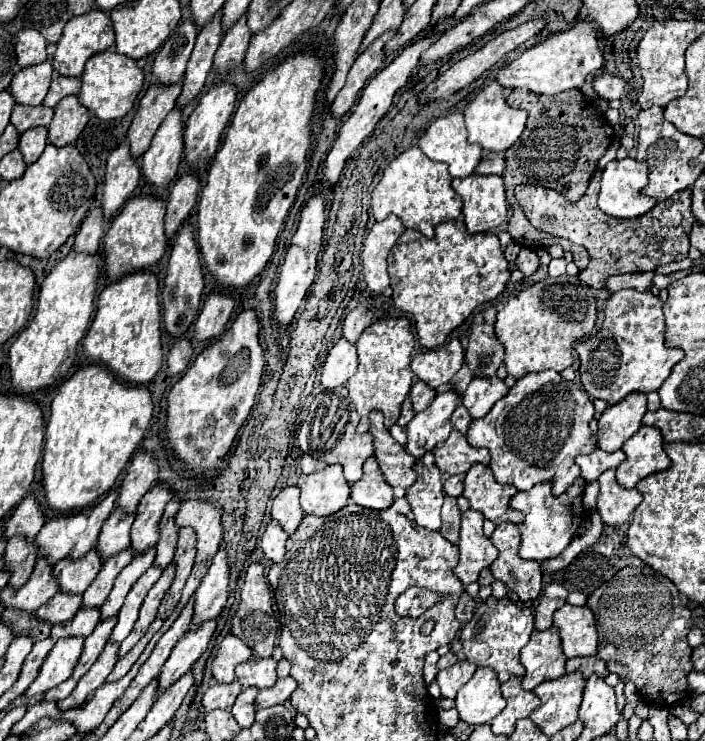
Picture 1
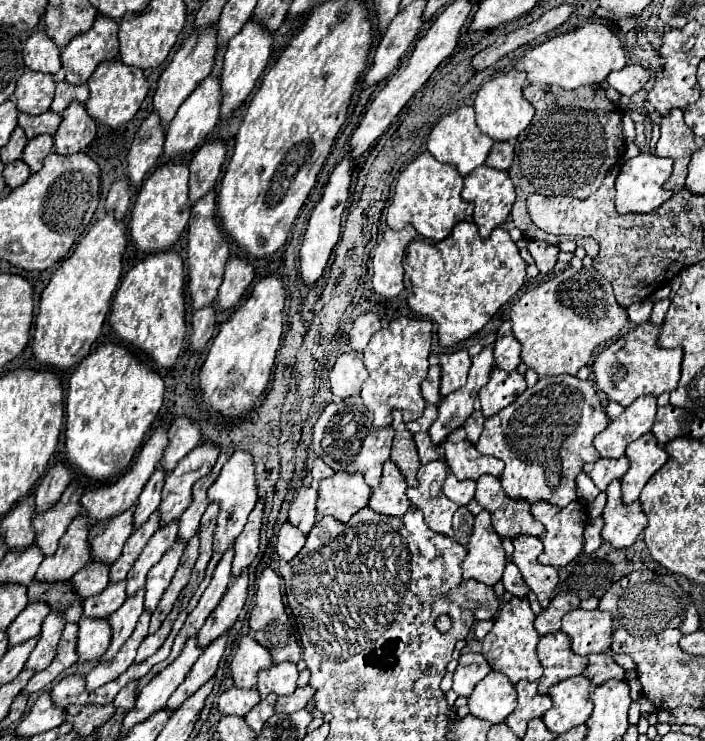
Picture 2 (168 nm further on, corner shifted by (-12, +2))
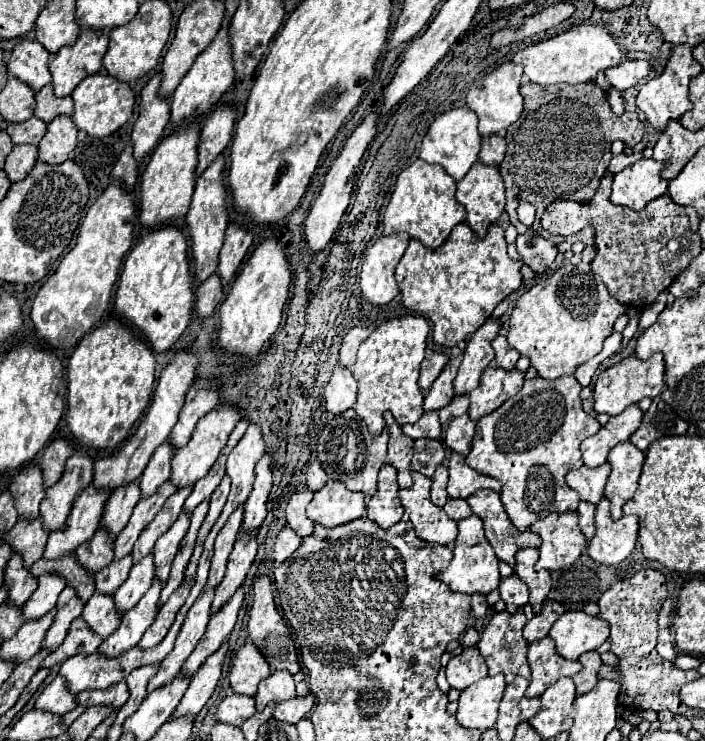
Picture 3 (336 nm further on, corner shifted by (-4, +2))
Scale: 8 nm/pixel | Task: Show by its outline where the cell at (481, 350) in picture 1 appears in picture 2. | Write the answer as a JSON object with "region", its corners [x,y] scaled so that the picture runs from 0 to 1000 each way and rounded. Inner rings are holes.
{"region":[[[709,443],[706,459],[701,462],[701,486],[704,494],[726,502],[735,497],[738,486],[738,462],[729,456],[729,451],[721,443]]]}

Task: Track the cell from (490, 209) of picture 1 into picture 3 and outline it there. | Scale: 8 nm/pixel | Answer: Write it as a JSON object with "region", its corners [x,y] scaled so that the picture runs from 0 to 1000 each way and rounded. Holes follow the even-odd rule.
{"region":[[[675,219],[664,229],[664,235],[647,248],[647,270],[661,281],[661,300],[664,300],[664,305],[678,318],[687,318],[689,310],[692,310],[692,305],[701,302],[712,291],[712,286],[715,286],[715,273],[718,273],[715,243],[712,243],[706,227]]]}

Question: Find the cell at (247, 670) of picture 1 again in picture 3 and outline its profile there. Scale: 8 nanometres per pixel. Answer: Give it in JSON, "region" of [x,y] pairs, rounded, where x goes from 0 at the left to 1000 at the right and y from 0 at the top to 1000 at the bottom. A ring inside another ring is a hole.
{"region":[[[391,904],[386,907],[380,915],[374,915],[366,923],[366,934],[363,934],[363,958],[374,958],[374,953],[380,947],[400,947],[400,945],[411,945],[420,939],[417,934],[417,915],[411,907],[403,904]]]}

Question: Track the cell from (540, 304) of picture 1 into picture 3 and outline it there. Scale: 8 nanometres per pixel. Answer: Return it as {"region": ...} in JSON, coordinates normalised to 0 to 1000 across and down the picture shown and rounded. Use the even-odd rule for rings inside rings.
{"region":[[[834,356],[814,362],[820,370],[803,372],[797,367],[783,370],[774,381],[755,386],[738,399],[723,426],[721,462],[726,470],[752,486],[752,494],[763,499],[769,510],[794,510],[814,505],[814,497],[854,472],[857,456],[868,448],[868,440],[888,413],[871,405],[860,386],[845,378]]]}

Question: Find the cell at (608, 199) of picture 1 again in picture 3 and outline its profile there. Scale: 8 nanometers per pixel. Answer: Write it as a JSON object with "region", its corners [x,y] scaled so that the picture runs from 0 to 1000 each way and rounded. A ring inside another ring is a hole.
{"region":[[[908,213],[882,232],[871,235],[865,270],[874,278],[911,283],[919,273],[948,259],[948,246],[936,240],[942,221],[925,213]]]}

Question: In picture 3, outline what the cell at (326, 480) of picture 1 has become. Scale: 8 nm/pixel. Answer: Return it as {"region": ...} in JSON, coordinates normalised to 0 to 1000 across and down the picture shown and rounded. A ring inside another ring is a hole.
{"region":[[[465,648],[457,661],[445,664],[445,672],[437,680],[434,691],[443,704],[474,713],[519,694],[516,667],[494,661],[482,648]]]}

